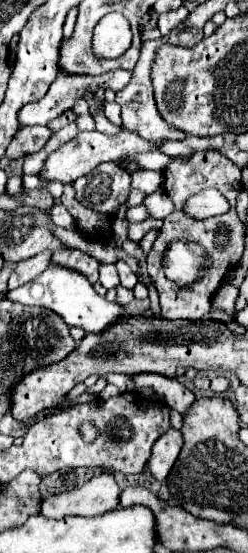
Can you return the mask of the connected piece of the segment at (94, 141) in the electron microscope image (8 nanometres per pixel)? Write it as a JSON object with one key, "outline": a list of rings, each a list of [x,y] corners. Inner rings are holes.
{"outline":[[[121,127],[121,131],[117,135],[105,135],[99,131],[81,131],[75,139],[71,139],[69,143],[65,143],[61,149],[57,149],[55,153],[49,155],[45,167],[41,169],[41,177],[45,179],[59,179],[63,183],[73,183],[77,177],[91,173],[97,165],[107,163],[107,161],[119,161],[123,157],[133,159],[139,153],[147,153],[147,151],[159,151],[161,145],[167,139],[161,141],[147,141],[143,137],[139,137],[135,131]]]}

